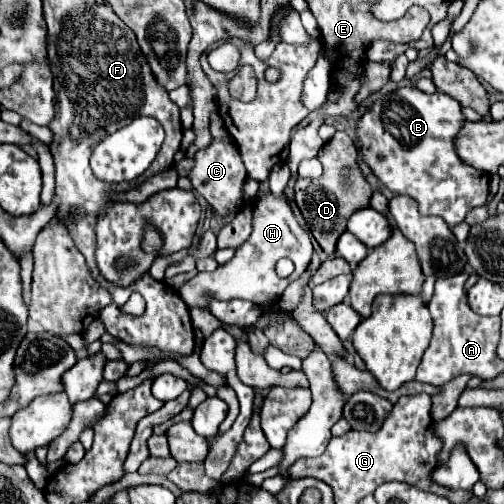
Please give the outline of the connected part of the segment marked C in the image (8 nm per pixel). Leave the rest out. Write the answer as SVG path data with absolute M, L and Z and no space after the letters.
M214 137L208 147L200 149L196 155L196 167L190 173L190 181L194 189L220 213L220 215L234 215L242 207L242 187L246 181L246 169L242 165L238 147L234 145L232 137Z

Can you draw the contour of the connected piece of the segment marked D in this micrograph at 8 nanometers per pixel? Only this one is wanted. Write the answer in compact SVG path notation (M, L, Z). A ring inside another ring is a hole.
M338 131L318 153L318 159L324 165L324 175L318 179L298 179L296 181L296 203L312 235L316 237L316 241L328 255L334 255L336 241L346 231L346 223L350 215L358 209L368 207L370 197L372 197L372 189L368 181L364 179L356 163L356 157L358 157L358 151L356 151L352 137L344 131Z

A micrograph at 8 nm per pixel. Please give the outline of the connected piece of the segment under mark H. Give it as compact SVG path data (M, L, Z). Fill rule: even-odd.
M266 191L264 195L258 195L252 203L252 233L240 247L236 247L236 255L228 263L218 265L218 269L212 273L198 273L194 279L184 283L178 293L188 307L204 307L204 309L206 309L206 295L216 299L246 299L256 305L266 301L278 301L284 289L308 269L310 259L312 259L312 241L296 221L286 195L276 197L270 191ZM282 257L292 259L296 265L296 271L286 279L280 279L274 271L276 261Z

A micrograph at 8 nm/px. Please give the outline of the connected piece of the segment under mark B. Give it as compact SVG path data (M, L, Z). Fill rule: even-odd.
M404 85L380 97L362 115L356 135L366 163L390 191L416 199L422 215L438 215L454 227L464 221L470 209L488 203L490 177L462 165L458 153L454 153L454 137L458 137L464 123L462 107L452 97L444 93L428 95Z

